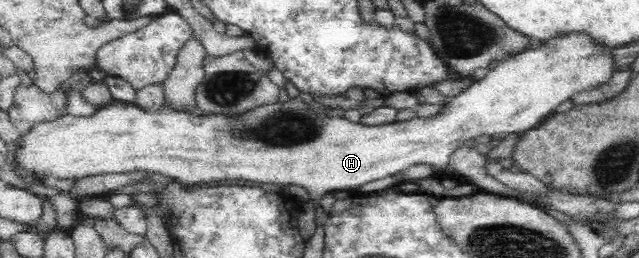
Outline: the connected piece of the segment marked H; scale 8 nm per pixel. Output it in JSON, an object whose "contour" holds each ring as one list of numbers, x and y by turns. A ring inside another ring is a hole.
{"contour":[[559,32,549,39,538,42,537,45,531,45,531,47,523,48,521,51,508,56,501,60,494,68,490,68,490,71,483,77,483,79,476,81,473,85,470,85,463,93,459,93,454,98,448,100,443,106,441,111,431,118,413,118,404,122,395,121,388,124,363,124,360,121,350,120,346,116,337,116,337,114,331,114,324,109,313,109,311,105,307,105,305,101,301,101,299,98,290,99,281,103,281,101,275,100,269,103,259,105,259,107,253,107,241,115,215,115,215,113,209,113,209,115,196,115,190,111,185,110,162,110,159,112,145,110,141,108,137,102,127,103,127,101,117,101,113,99,111,103,99,107,88,116,81,115,61,115,57,116,51,121,44,121,43,123,36,123,21,139,19,139,19,149,17,149,17,162,21,166,25,166,27,170,33,170,35,172,35,179,41,179,41,177,47,177,51,175,56,179,74,179,77,180,80,177,87,177,88,175,99,175,104,173,127,173,135,171,145,171,150,173,161,173,177,180,181,180,183,183,189,185,195,184,210,184,211,181,219,181,222,179,243,179,245,181,259,181,259,183,273,183,286,187,288,185,300,185,305,187,309,192,310,200,307,203,303,203,301,207,301,215,299,215,299,232,301,237,308,241,308,238,313,237,317,223,314,222,315,207,319,203,319,199,325,193,334,192,337,190,348,190,353,191,365,183,371,183,377,179,381,179,387,176,395,175,395,173,401,173,405,171,409,166,413,164,429,164,434,167,434,170,448,171,448,163,450,161,450,153,453,153,454,149,457,149,460,145,468,144,468,141,475,139,481,135,493,136,498,133,521,133,528,129,533,129,539,125,547,116,549,116,554,109,561,105,563,101,571,100,571,97,581,93,581,91,589,91,589,89,597,89,601,85,609,82,611,77,616,73,615,69,615,56,613,56,613,47,605,46,603,42,599,42,597,38,593,38,593,34,589,32]]}

